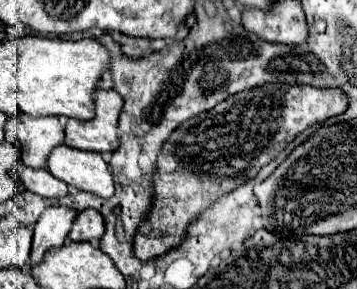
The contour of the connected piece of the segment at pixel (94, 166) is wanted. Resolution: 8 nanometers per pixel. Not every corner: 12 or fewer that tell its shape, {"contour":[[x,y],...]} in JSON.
{"contour":[[58,145],[54,177],[106,199],[112,175],[100,153]]}

